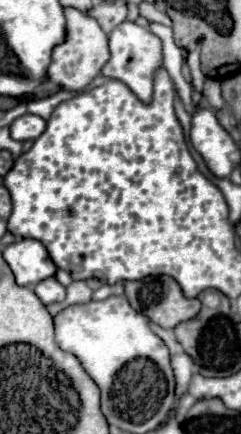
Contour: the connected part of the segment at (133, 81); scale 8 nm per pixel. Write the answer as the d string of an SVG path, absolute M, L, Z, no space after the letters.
M132 21L120 23L120 27L116 27L108 39L110 39L110 59L104 65L102 75L110 77L110 79L120 79L134 91L134 95L140 101L148 103L152 97L152 75L156 69L162 67L160 39L154 33L150 33L146 27L140 27Z

